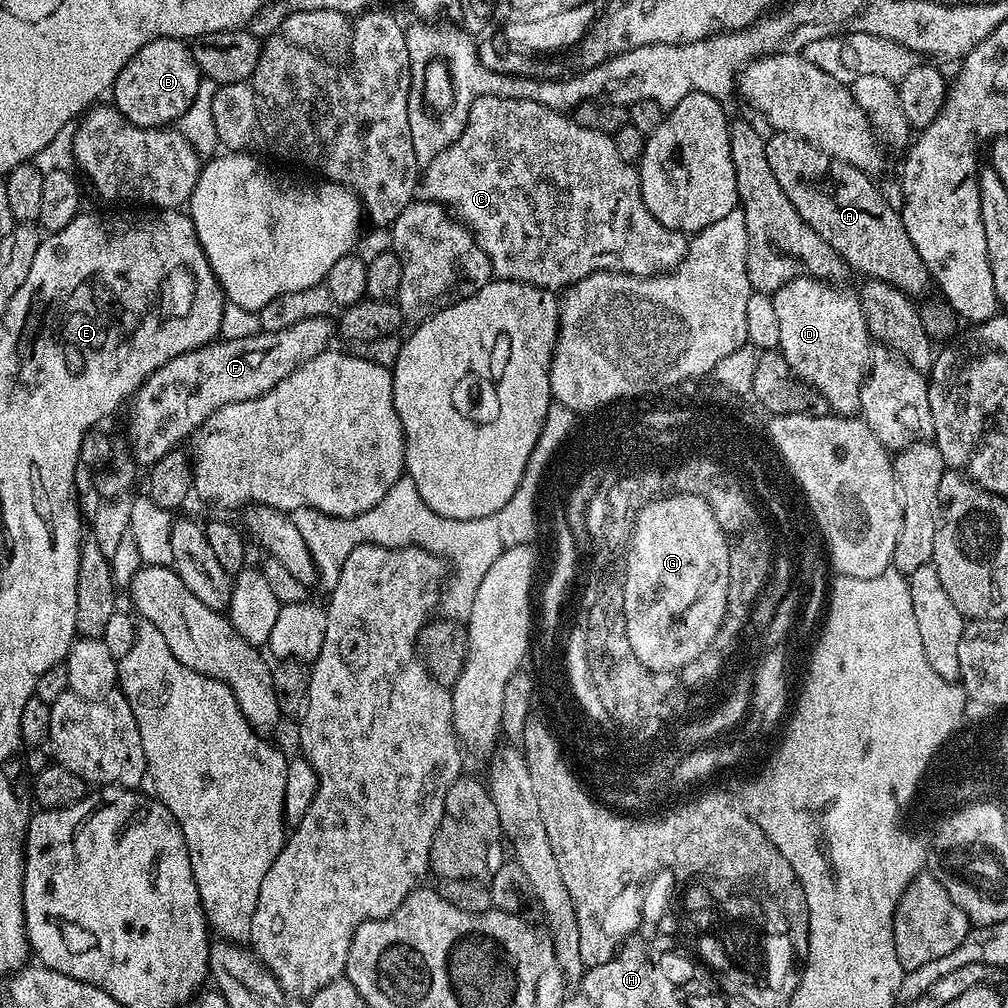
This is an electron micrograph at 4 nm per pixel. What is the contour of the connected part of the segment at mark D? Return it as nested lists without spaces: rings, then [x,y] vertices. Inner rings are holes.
[[[811,276],[794,278],[786,282],[772,296],[774,310],[778,317],[778,327],[782,329],[779,352],[786,362],[806,383],[812,384],[822,398],[826,398],[829,409],[837,416],[856,416],[860,410],[860,391],[868,376],[869,367],[874,359],[872,352],[873,337],[855,291],[847,292],[832,282],[814,280]]]

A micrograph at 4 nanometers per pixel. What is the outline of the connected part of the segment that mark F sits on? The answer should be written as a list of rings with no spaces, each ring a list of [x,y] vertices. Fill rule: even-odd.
[[[328,316],[306,318],[286,330],[277,332],[260,332],[250,338],[234,338],[223,340],[217,338],[210,344],[190,350],[186,354],[178,354],[178,358],[170,358],[158,370],[154,370],[145,378],[143,384],[131,397],[132,409],[128,412],[128,444],[130,455],[137,465],[151,466],[158,462],[167,452],[173,451],[184,439],[191,437],[197,428],[210,418],[222,406],[234,402],[246,402],[274,390],[282,378],[286,378],[298,366],[310,362],[310,358],[318,358],[318,354],[329,351],[328,344],[334,340],[334,324]]]

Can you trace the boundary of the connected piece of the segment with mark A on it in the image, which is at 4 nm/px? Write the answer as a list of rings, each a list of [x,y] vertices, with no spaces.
[[[773,131],[771,135],[764,145],[778,186],[782,186],[794,210],[802,214],[804,221],[839,254],[845,265],[851,271],[853,268],[861,272],[861,277],[882,280],[913,298],[923,297],[923,292],[933,287],[932,275],[926,262],[922,262],[922,254],[914,250],[899,211],[876,189],[872,181],[875,179],[794,134]]]

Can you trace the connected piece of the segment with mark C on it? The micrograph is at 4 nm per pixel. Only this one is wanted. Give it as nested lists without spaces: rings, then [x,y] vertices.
[[[502,96],[475,97],[466,108],[461,136],[447,148],[437,151],[423,169],[422,192],[434,203],[443,204],[445,208],[454,210],[456,219],[476,237],[476,244],[486,254],[486,258],[490,258],[492,275],[497,280],[517,280],[539,288],[563,290],[595,272],[625,272],[631,276],[654,276],[657,272],[667,272],[678,267],[688,252],[689,237],[685,233],[675,232],[662,226],[662,222],[658,222],[658,218],[654,218],[650,210],[646,210],[637,165],[622,162],[611,135],[598,130],[586,130],[586,126],[578,126],[565,113],[555,112],[546,106],[538,106],[538,102],[526,102]]]

